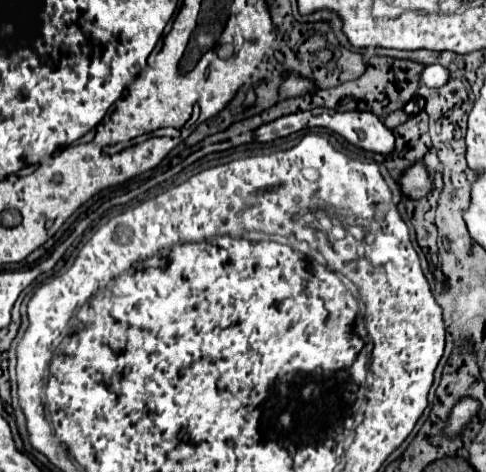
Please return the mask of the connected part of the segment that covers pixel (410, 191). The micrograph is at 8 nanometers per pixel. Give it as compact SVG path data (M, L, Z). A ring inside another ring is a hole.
M416 163L404 173L404 177L400 179L400 187L408 197L418 199L432 189L432 177L426 173L422 163Z

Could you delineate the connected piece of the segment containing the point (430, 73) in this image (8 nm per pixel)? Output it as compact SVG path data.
M428 65L420 73L420 83L426 87L442 87L448 81L448 71L442 65Z

